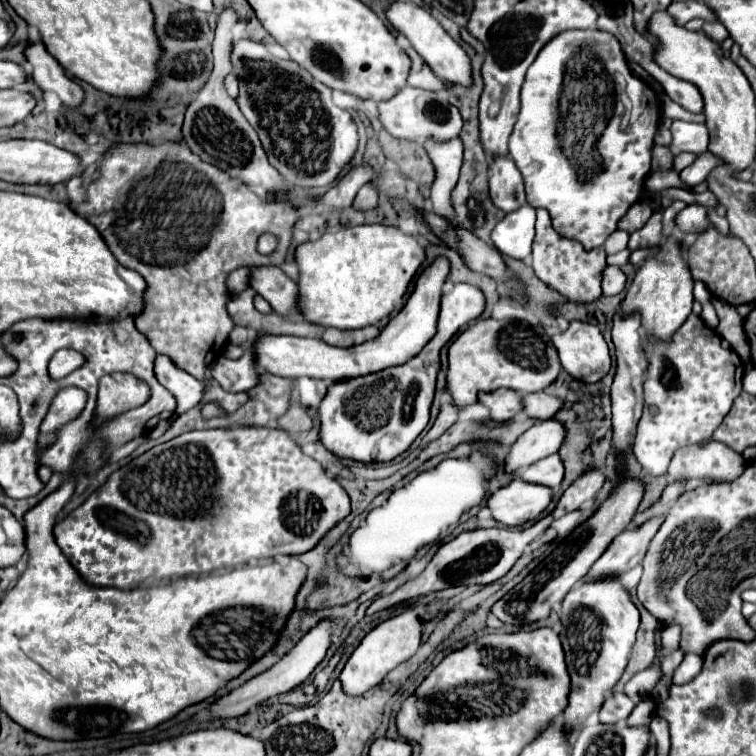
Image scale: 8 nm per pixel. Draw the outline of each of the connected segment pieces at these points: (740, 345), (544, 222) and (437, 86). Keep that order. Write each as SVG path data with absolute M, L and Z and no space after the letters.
M713 297L711 299L713 307L717 309L717 315L719 315L719 327L717 327L717 333L729 341L731 349L745 361L749 363L751 361L751 353L749 353L749 341L745 337L745 329L743 329L743 317L735 311L735 307L731 305L725 305L721 299Z
M543 208L536 209L535 238L532 244L532 267L535 275L557 293L565 295L569 303L577 305L589 305L601 297L601 277L607 267L605 263L605 251L603 247L585 251L581 243L571 241L563 235L559 235L551 227L549 213Z
M407 47L405 51L409 53L409 57L411 57L411 61L413 61L413 65L411 65L411 75L409 75L409 85L421 87L421 89L425 89L425 91L447 91L447 89L449 89L449 85L445 85L445 81L437 79L437 77L431 73L431 69L427 67L427 63L425 63L411 47Z

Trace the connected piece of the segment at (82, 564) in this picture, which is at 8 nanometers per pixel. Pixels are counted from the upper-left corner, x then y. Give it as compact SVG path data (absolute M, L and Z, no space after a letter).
M233 427L233 429L203 429L203 431L187 431L167 443L161 443L153 447L153 451L147 451L139 457L135 457L129 465L117 469L109 475L107 483L101 485L93 495L87 497L87 501L77 507L73 513L69 513L63 521L59 521L53 529L55 541L63 555L69 559L69 563L77 569L77 573L97 587L121 587L121 589L133 589L139 581L147 577L183 577L183 575L201 575L211 573L215 569L227 569L233 565L243 565L249 559L261 559L261 557L275 557L275 555L299 555L309 551L323 535L329 531L341 517L349 513L349 495L341 489L341 485L327 477L323 467L307 457L299 445L283 431L283 429L267 429L267 427Z

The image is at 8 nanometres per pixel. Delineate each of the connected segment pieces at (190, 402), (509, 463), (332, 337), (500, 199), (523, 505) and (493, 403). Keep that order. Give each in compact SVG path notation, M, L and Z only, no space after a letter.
M167 355L155 357L155 377L157 381L169 389L177 399L177 413L185 413L187 409L195 407L203 395L203 383L183 373Z
M541 421L529 427L511 447L505 457L503 469L505 473L519 475L529 465L537 463L543 457L557 453L557 445L561 445L565 437L565 429L557 425L557 421Z
M375 325L353 329L353 331L339 331L339 329L327 329L323 333L323 341L333 347L351 347L359 343L367 343L369 339L375 339L379 335L379 329Z
M495 157L489 163L489 193L503 213L513 213L527 203L523 177L509 157Z
M511 481L487 499L487 507L493 519L505 527L517 527L533 521L541 511L547 509L551 491L543 485L525 481Z
M497 389L491 393L479 393L479 403L489 409L489 417L495 423L505 423L521 415L521 397L511 389Z

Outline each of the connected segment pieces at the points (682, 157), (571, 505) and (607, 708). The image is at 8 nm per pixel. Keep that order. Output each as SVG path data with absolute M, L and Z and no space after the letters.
M683 152L674 157L673 167L677 173L681 172L685 167L691 165L696 159L693 153Z
M589 469L585 471L583 475L577 477L575 483L571 483L565 493L561 495L561 499L557 501L557 509L559 509L559 515L561 513L569 513L569 511L575 511L579 509L581 503L593 499L597 495L597 491L601 489L605 477L601 475L599 469Z
M611 693L601 705L599 721L601 723L623 723L633 711L633 707L635 707L633 699L629 699L625 693Z

